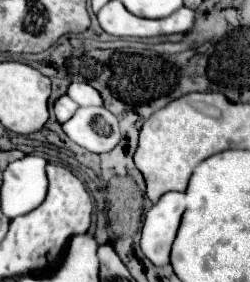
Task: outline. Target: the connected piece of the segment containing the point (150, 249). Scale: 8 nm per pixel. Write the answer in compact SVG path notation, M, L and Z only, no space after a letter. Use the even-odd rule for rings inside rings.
M167 192L151 210L145 212L141 250L155 266L169 264L171 244L179 230L183 212L185 192Z

